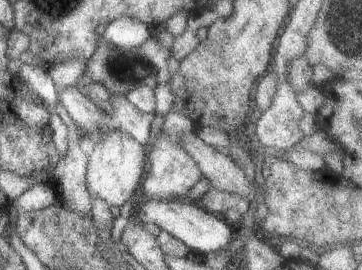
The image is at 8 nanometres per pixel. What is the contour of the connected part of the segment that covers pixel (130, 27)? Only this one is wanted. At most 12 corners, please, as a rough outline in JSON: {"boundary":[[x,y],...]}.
{"boundary":[[122,17],[104,30],[104,40],[130,52],[150,38],[144,22]]}

